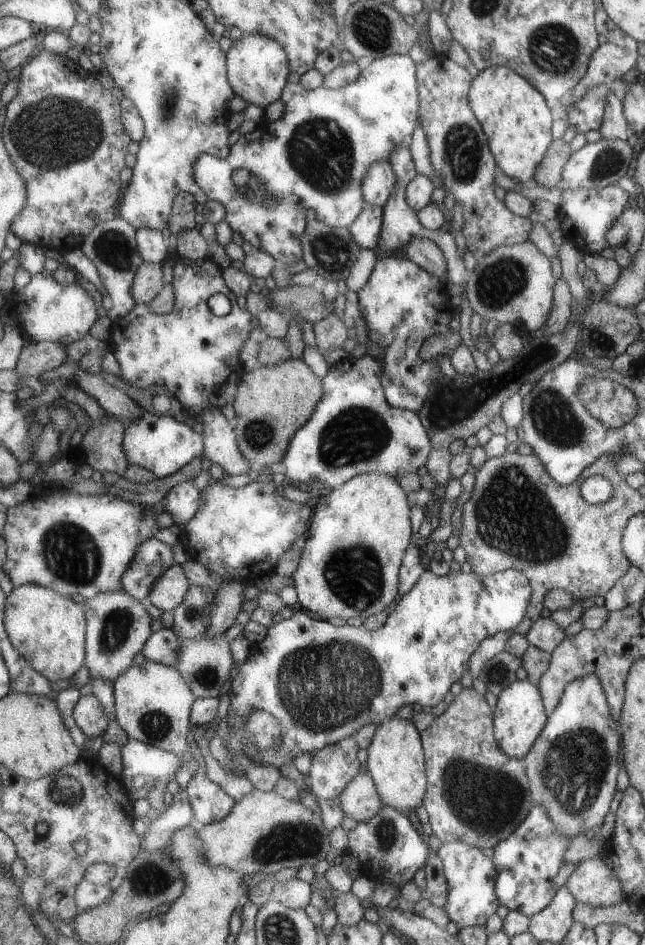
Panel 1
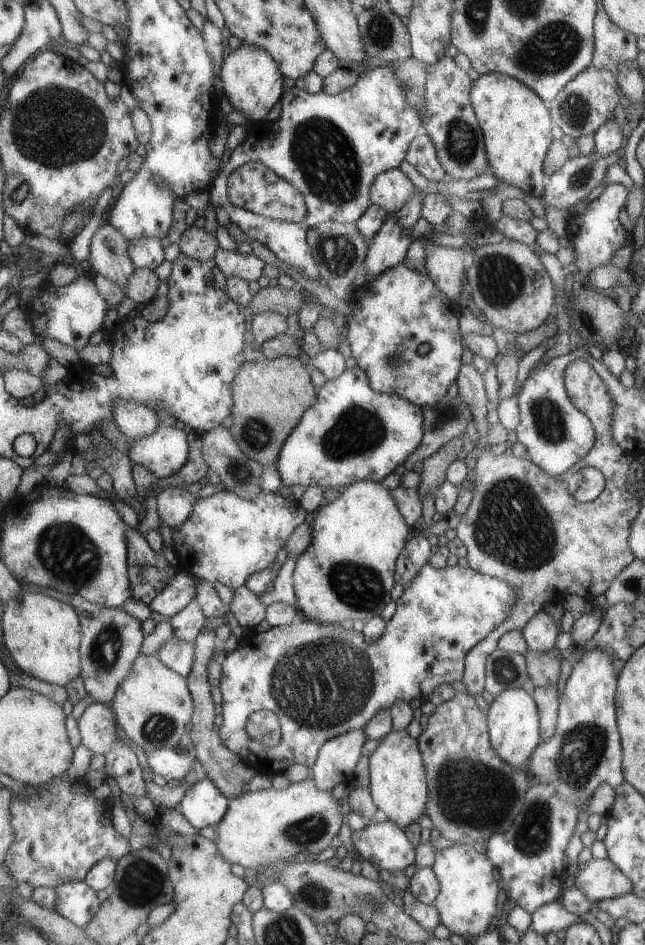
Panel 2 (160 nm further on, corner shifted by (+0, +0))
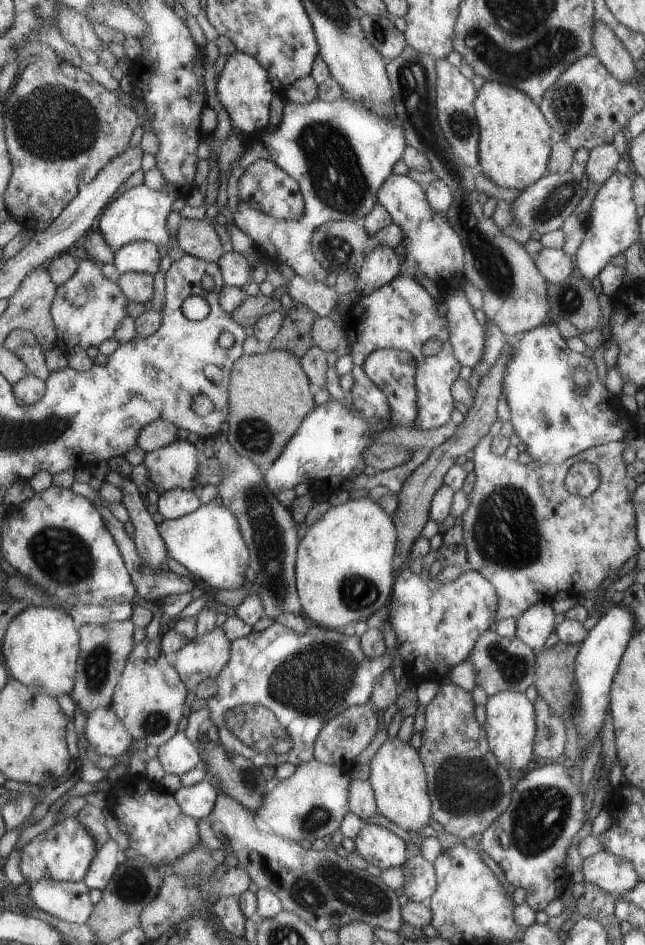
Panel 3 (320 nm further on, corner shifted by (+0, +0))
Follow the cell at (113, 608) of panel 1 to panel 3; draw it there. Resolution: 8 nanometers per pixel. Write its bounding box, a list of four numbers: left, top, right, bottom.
[70,619,136,714]

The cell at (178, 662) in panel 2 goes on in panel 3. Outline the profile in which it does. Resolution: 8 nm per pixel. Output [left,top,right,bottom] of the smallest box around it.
[172,625,232,702]

